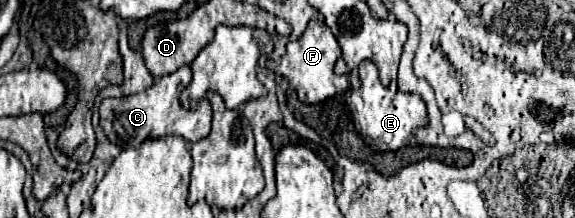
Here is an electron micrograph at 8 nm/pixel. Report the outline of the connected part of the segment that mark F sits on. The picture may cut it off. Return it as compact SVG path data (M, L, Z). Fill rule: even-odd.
M310 20L308 28L296 42L288 42L286 54L280 58L280 64L276 72L286 76L290 84L298 90L298 98L304 104L318 104L326 98L332 98L338 92L344 92L346 88L340 86L340 76L334 74L334 64L340 56L340 44L332 36L332 30L326 26L324 20Z

